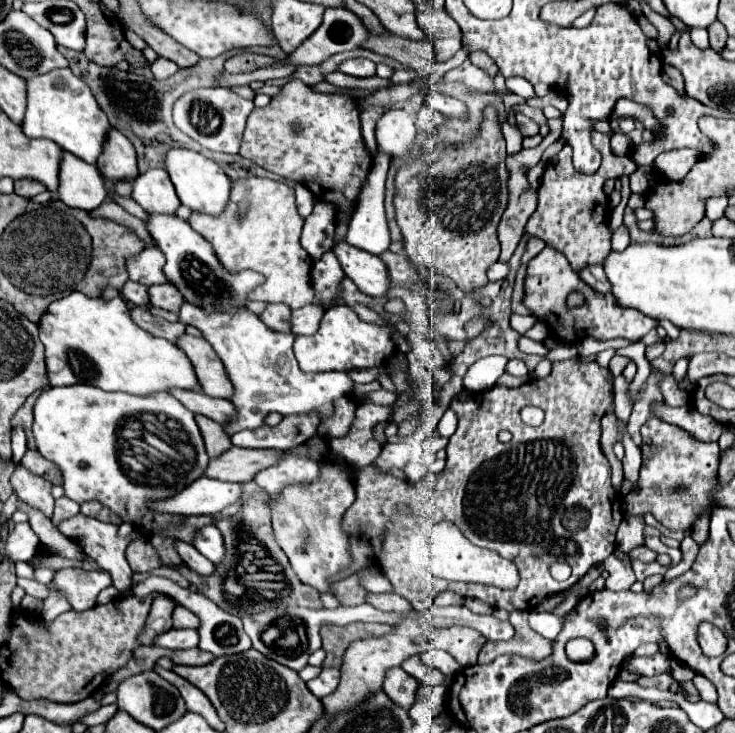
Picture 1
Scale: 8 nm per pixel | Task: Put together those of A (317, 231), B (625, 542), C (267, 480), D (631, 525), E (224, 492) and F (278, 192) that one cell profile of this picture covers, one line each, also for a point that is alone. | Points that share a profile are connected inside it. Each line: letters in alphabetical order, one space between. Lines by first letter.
A
B D
C
E
F

